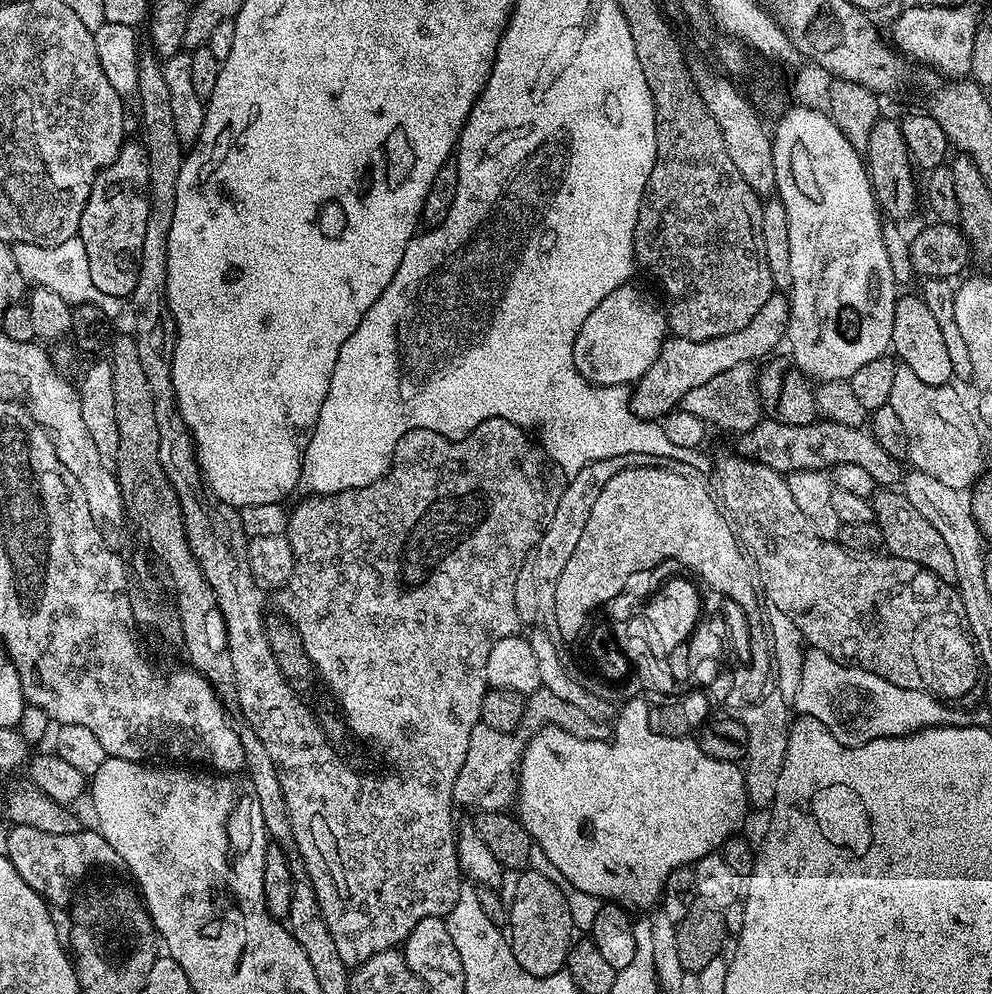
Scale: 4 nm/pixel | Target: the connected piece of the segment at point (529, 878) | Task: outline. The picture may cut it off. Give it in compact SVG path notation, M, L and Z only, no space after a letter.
M531 870L519 873L512 904L507 909L506 932L512 945L512 956L518 966L531 976L553 976L568 963L568 951L574 943L570 906L562 898L562 890L550 878Z

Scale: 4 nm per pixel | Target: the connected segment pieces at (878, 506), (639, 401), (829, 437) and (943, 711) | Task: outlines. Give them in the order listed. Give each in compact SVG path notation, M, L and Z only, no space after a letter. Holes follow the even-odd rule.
M880 490L871 497L872 515L874 522L880 527L880 538L887 555L897 556L906 562L914 562L934 574L942 582L955 585L956 571L954 570L954 558L943 540L942 534L910 506L910 502L904 497L900 490ZM896 491L896 492L892 492ZM888 547L888 548L887 548Z
M774 294L768 299L766 306L762 306L762 310L758 310L758 314L750 318L748 325L742 330L734 330L734 334L724 334L722 338L702 342L694 342L681 336L665 339L658 358L650 362L650 370L646 370L646 374L642 374L642 378L635 381L631 389L632 413L639 420L659 421L667 412L677 411L680 400L686 398L687 392L694 390L694 386L703 386L705 382L710 382L710 378L739 364L752 364L756 360L763 361L771 357L775 353L772 351L780 343L785 343L789 303L787 295Z
M764 418L749 432L739 433L739 455L745 460L755 460L762 466L770 466L770 470L781 474L802 470L823 472L834 466L853 464L862 466L862 470L866 470L878 486L892 486L896 479L896 483L901 479L901 461L890 458L890 454L886 454L886 450L874 442L871 431L863 427L850 428L827 422L787 423L783 424L780 418Z
M809 647L802 662L802 682L799 683L794 708L799 715L813 716L815 720L822 722L822 726L826 726L830 734L838 738L838 742L849 746L865 744L883 736L909 736L921 728L958 728L973 723L971 714L963 712L960 706L953 706L939 698L932 704L935 699L931 692L903 689L878 674L867 672L859 666L842 664L833 656L827 656L822 650Z

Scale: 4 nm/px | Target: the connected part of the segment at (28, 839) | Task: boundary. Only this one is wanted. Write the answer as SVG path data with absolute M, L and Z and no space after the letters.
M21 824L9 827L6 851L14 870L22 874L22 882L43 896L49 905L67 909L73 903L74 892L71 888L87 874L91 868L103 864L116 864L118 857L114 846L106 842L99 831L81 830L74 834L46 834Z

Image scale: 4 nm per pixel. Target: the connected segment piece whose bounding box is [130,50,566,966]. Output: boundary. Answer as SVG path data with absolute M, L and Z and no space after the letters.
M151 50L141 51L138 56L138 86L135 95L140 96L140 116L144 119L144 140L142 147L148 154L148 217L146 218L146 238L142 238L142 258L140 259L140 269L138 270L138 282L134 282L134 290L130 297L132 308L136 311L136 332L134 339L138 346L138 358L142 362L142 370L146 373L146 378L150 382L150 394L154 394L154 418L158 422L158 462L162 462L162 470L166 470L168 475L168 485L174 490L174 494L180 503L182 518L184 519L184 529L186 538L190 542L190 550L206 576L206 582L210 584L210 590L214 592L214 598L220 607L220 613L226 626L228 635L228 654L232 663L232 678L234 681L234 697L240 703L240 712L244 715L247 727L260 739L262 746L266 746L266 754L270 754L270 762L274 762L274 770L278 774L278 782L282 786L282 798L286 798L286 810L290 814L292 823L292 840L298 851L299 859L304 861L304 869L308 872L310 882L314 886L314 894L318 894L318 906L322 906L322 918L326 918L326 926L330 930L330 938L334 938L334 946L338 946L338 958L349 966L359 966L363 960L368 960L374 954L384 952L387 948L396 948L403 945L404 939L412 933L412 928L422 922L422 918L434 918L439 916L447 918L450 910L454 910L454 902L458 902L460 885L462 883L462 873L458 854L456 853L456 841L458 839L457 829L452 828L452 808L454 801L452 799L452 787L456 781L458 770L462 768L462 762L466 760L466 746L470 746L470 734L474 726L480 721L480 711L482 710L482 698L488 688L488 679L486 678L486 658L490 658L490 650L494 642L498 642L507 636L515 636L521 631L522 625L518 618L518 610L514 606L514 582L518 578L518 570L529 559L530 553L535 549L536 543L542 538L544 527L554 518L554 510L558 506L558 501L562 498L562 490L566 483L564 472L558 465L553 462L544 451L543 447L535 439L531 440L529 433L521 428L519 424L510 422L506 418L490 418L483 420L469 436L463 440L447 440L445 436L439 436L434 430L422 430L415 428L402 438L398 438L398 446L392 455L392 467L388 473L376 480L373 484L367 484L361 488L351 488L345 492L335 492L329 496L309 495L309 500L304 500L295 509L291 509L288 517L287 538L290 542L290 550L294 554L294 570L290 578L285 582L284 587L279 589L275 594L271 591L260 587L258 581L250 574L250 566L246 563L246 537L240 526L240 514L237 509L230 507L228 504L222 504L219 500L213 498L204 482L204 473L200 471L200 463L196 461L196 443L192 440L192 431L186 426L179 408L176 406L176 391L172 381L172 351L176 348L176 323L172 320L172 312L168 309L168 295L166 294L166 250L168 249L168 239L170 238L170 222L174 222L174 198L178 190L178 174L184 161L186 152L178 138L178 130L174 130L174 114L170 111L170 89L166 86L166 74L164 65L158 59L155 52Z

